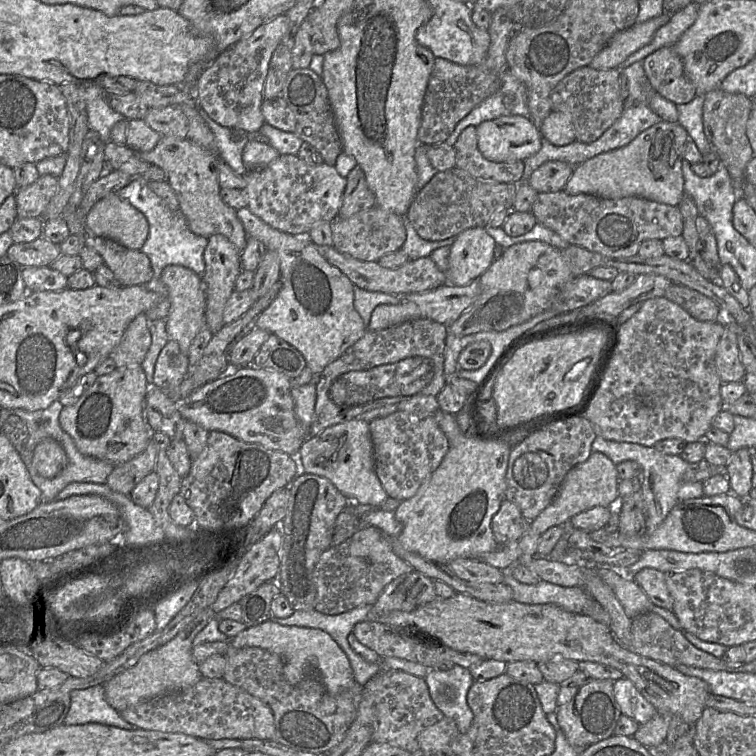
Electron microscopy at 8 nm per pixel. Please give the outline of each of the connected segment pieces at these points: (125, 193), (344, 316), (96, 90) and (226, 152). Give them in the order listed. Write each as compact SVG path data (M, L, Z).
M142 176L133 177L128 185L119 189L116 193L120 198L127 200L134 208L139 210L146 217L149 224L148 237L140 250L149 257L154 275L149 282L143 285L161 297L155 307L145 312L151 322L158 319L166 320L169 314L168 290L160 278L163 269L168 265L181 265L194 271L202 278L205 272L203 254L208 239L194 234L189 229L186 218L181 211L172 211L161 198L149 189L148 182L150 181L145 180Z
M247 207L236 212L247 237L262 242L269 251L274 251L280 261L281 289L273 302L259 316L256 327L274 334L297 348L313 372L311 383L317 384L324 368L341 356L367 332L362 317L354 308L354 284L337 267L331 265L307 236L288 234L254 215Z
M79 83L84 84L83 96L86 103L87 120L89 129L95 131L103 143L110 140L110 132L115 123L126 119L122 114L114 111L107 99L106 91L99 83Z
M202 110L201 114L214 134L216 155L235 173L243 175L247 167L243 161L243 149L248 141L248 132L223 127L211 120Z

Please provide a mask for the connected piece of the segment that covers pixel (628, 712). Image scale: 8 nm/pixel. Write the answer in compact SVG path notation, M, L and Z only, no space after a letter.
M626 677L614 681L613 694L622 715L632 718L640 725L648 722L658 712Z

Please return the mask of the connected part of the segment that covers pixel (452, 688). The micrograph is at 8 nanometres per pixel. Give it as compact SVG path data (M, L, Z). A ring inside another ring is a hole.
M454 665L447 671L430 670L424 680L436 707L454 720L460 733L466 733L474 718L467 704L467 693L475 681L469 669Z

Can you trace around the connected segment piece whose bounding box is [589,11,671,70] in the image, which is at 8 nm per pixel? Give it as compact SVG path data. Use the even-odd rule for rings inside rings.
M664 11L660 16L643 23L636 22L630 28L616 33L589 66L598 70L618 68L628 56L650 43L657 30L665 25L670 17L671 12Z

